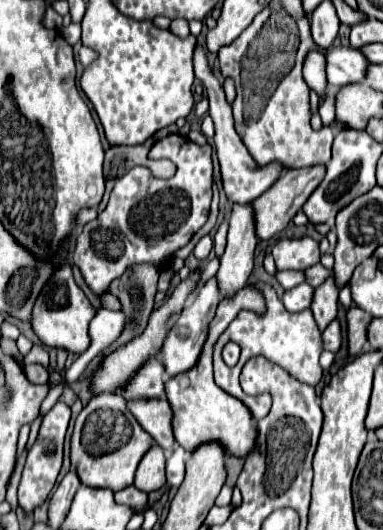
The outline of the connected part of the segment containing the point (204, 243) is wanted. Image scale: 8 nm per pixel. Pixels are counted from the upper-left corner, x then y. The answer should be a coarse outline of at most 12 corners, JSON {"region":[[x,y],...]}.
{"region":[[210,235],[203,236],[193,253],[198,260],[208,257],[213,248]]}

